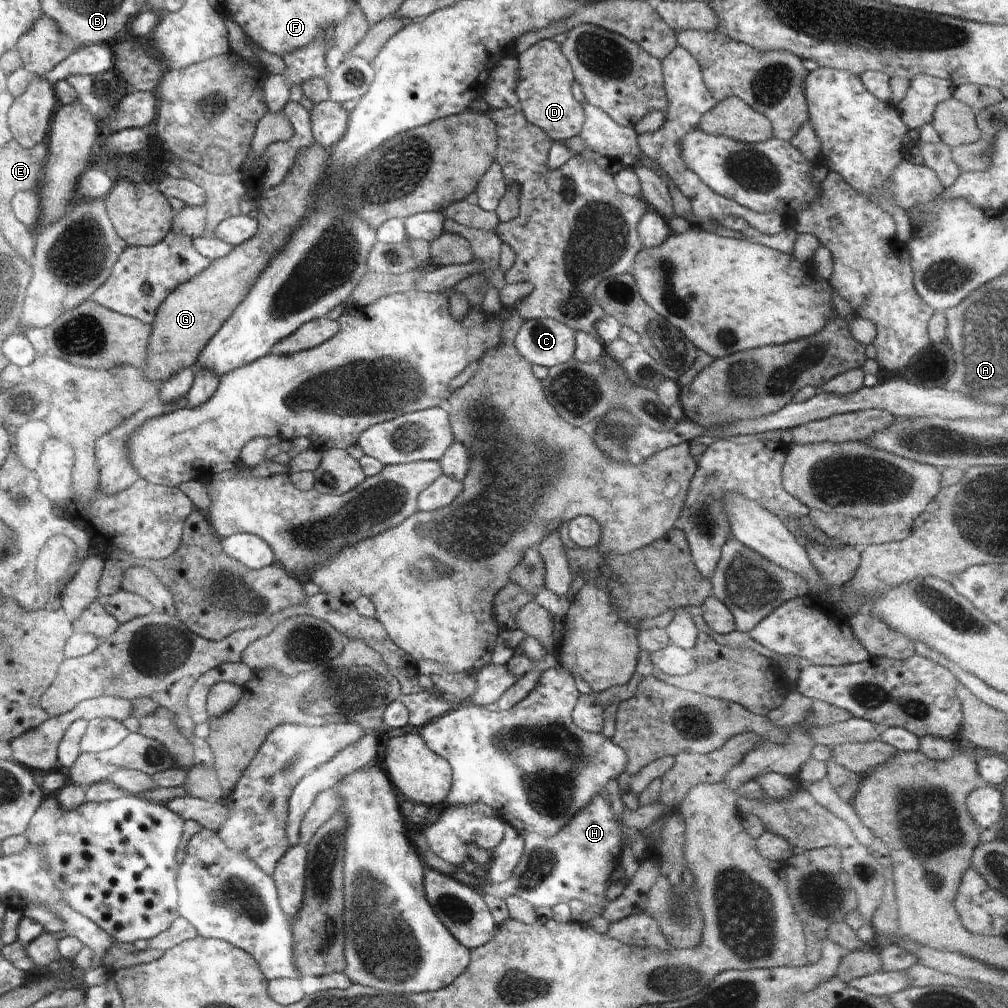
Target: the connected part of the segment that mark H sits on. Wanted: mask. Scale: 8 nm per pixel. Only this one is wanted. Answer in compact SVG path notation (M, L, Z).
M600 795L595 797L589 808L574 816L558 835L547 836L541 832L525 832L525 846L513 874L502 883L478 884L480 894L492 894L492 896L505 900L509 895L518 896L528 902L533 908L553 908L559 903L570 903L577 899L584 903L585 907L593 913L600 913L608 904L606 891L609 888L613 874L620 863L622 854L622 833L619 824L614 818L609 802Z

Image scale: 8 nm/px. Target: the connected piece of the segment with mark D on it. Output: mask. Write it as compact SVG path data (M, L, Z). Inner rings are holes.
M541 39L516 58L520 75L515 92L524 119L540 128L552 142L578 136L585 113L583 106L573 98L572 86L575 79L559 44L551 39Z

